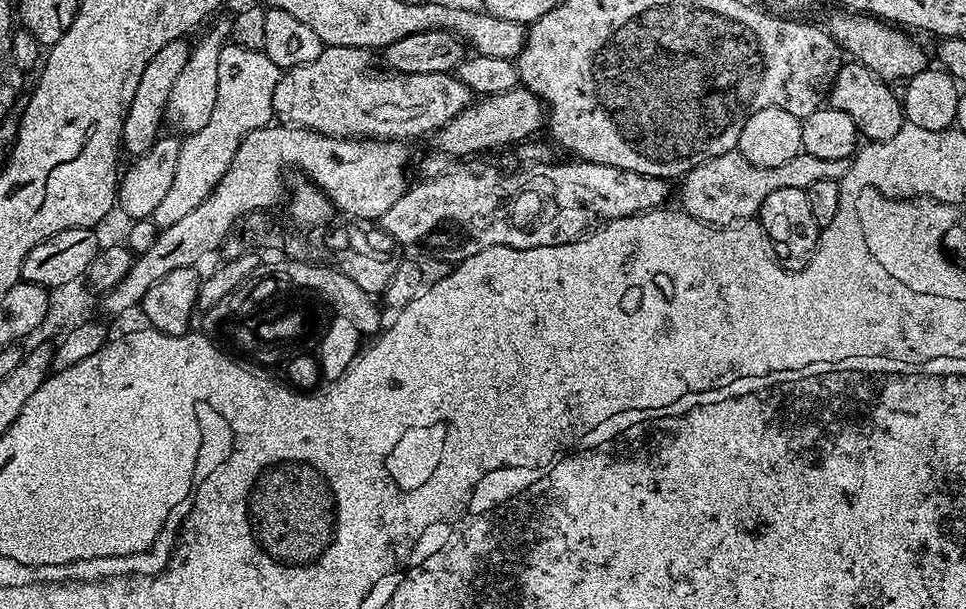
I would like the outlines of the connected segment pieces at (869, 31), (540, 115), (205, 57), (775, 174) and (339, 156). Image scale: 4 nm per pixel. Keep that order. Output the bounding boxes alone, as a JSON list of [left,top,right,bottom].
[[826,10,930,82],[435,86,546,158],[166,15,232,134],[679,150,851,228],[102,122,410,316]]

